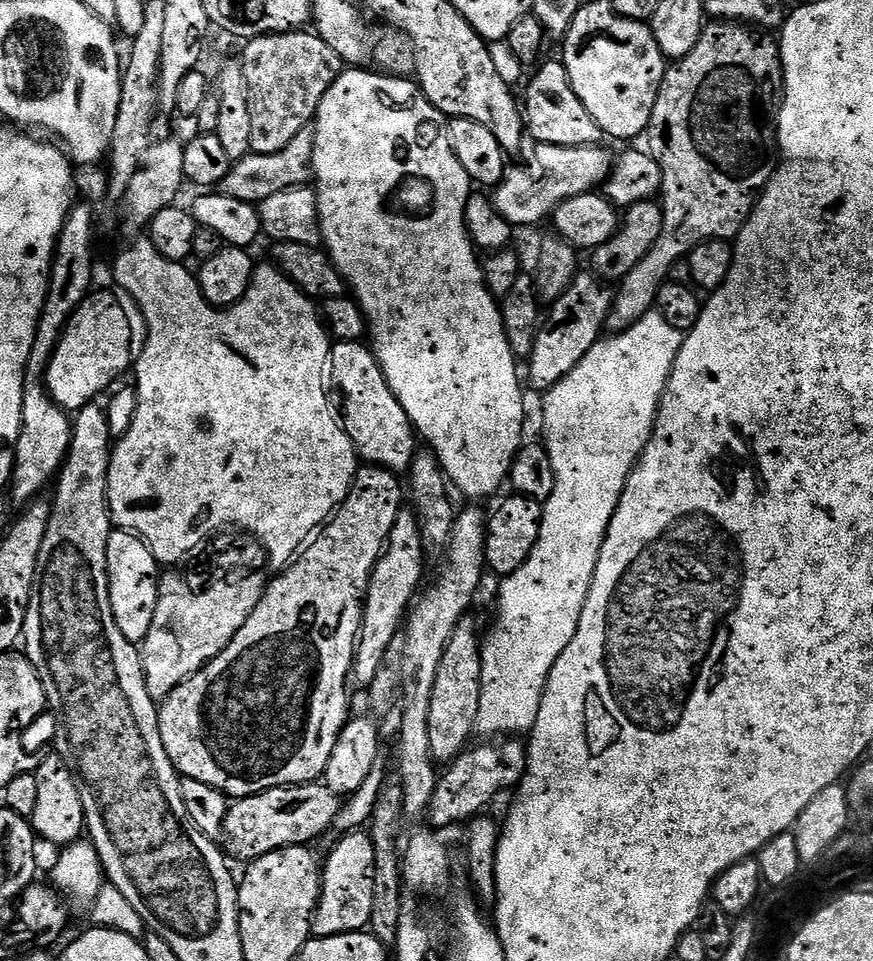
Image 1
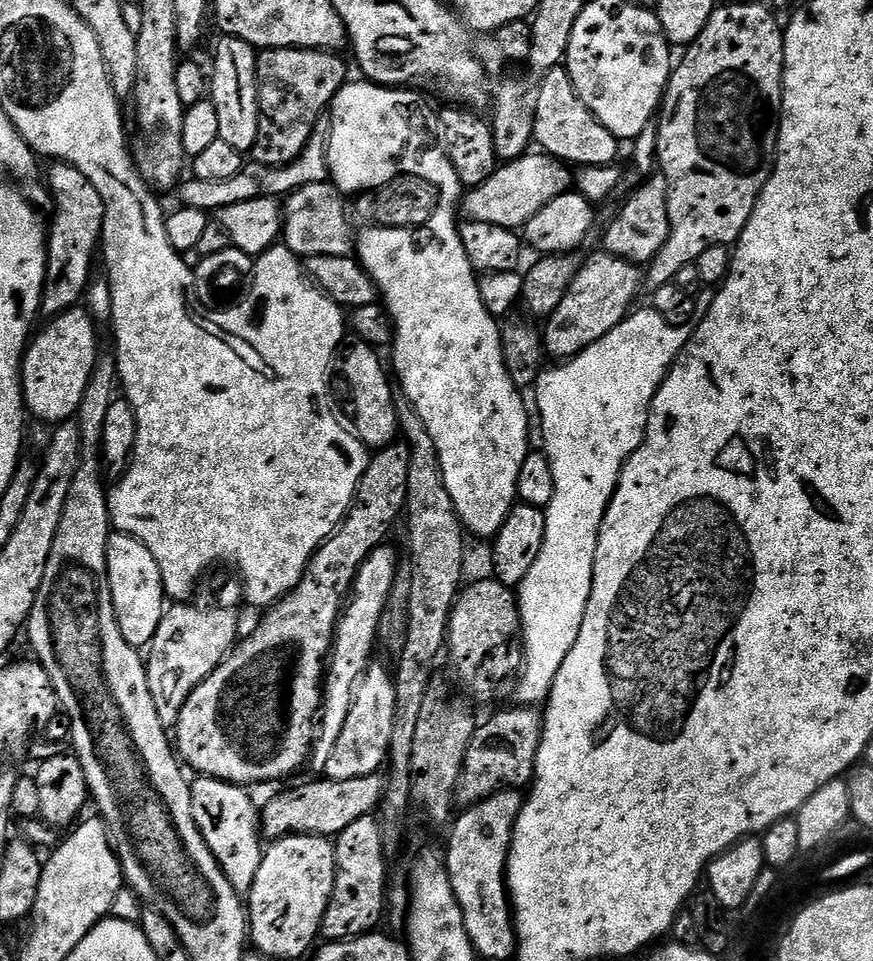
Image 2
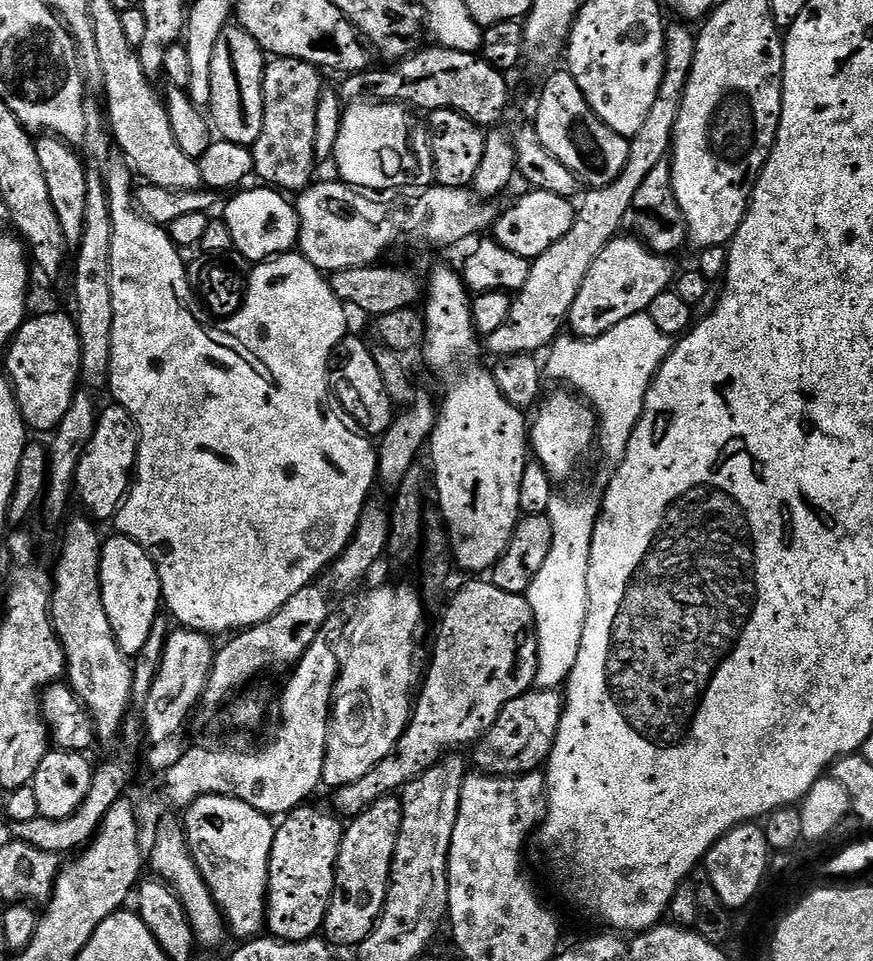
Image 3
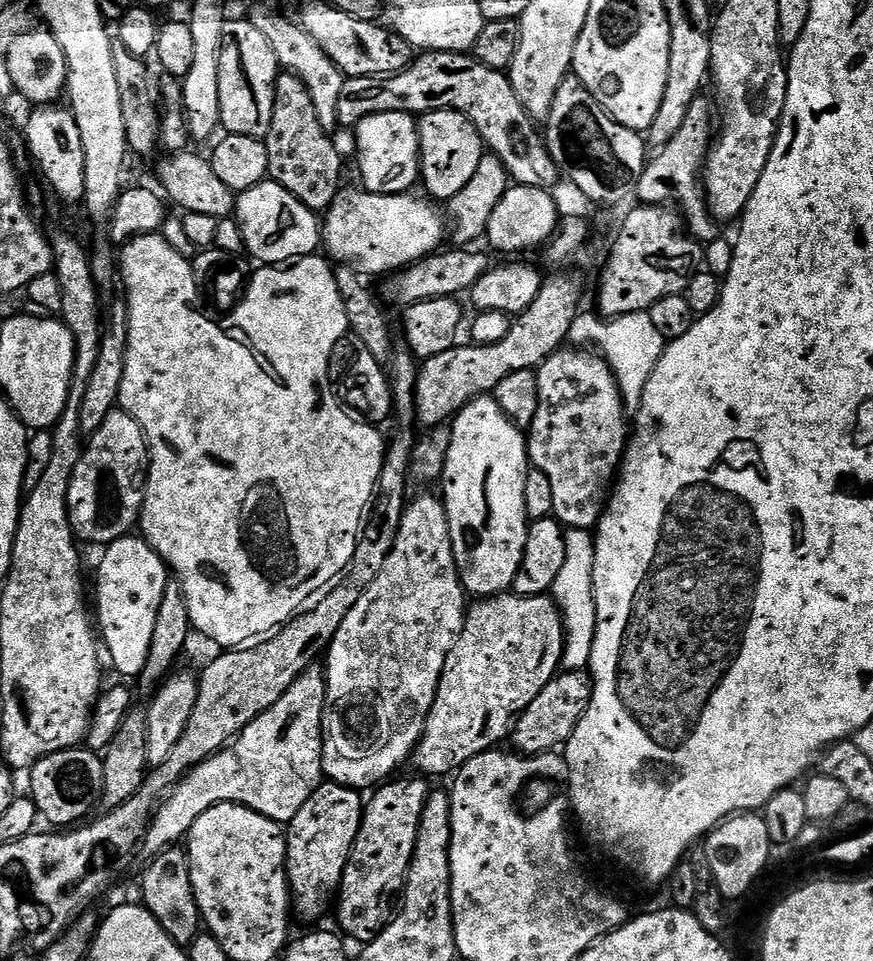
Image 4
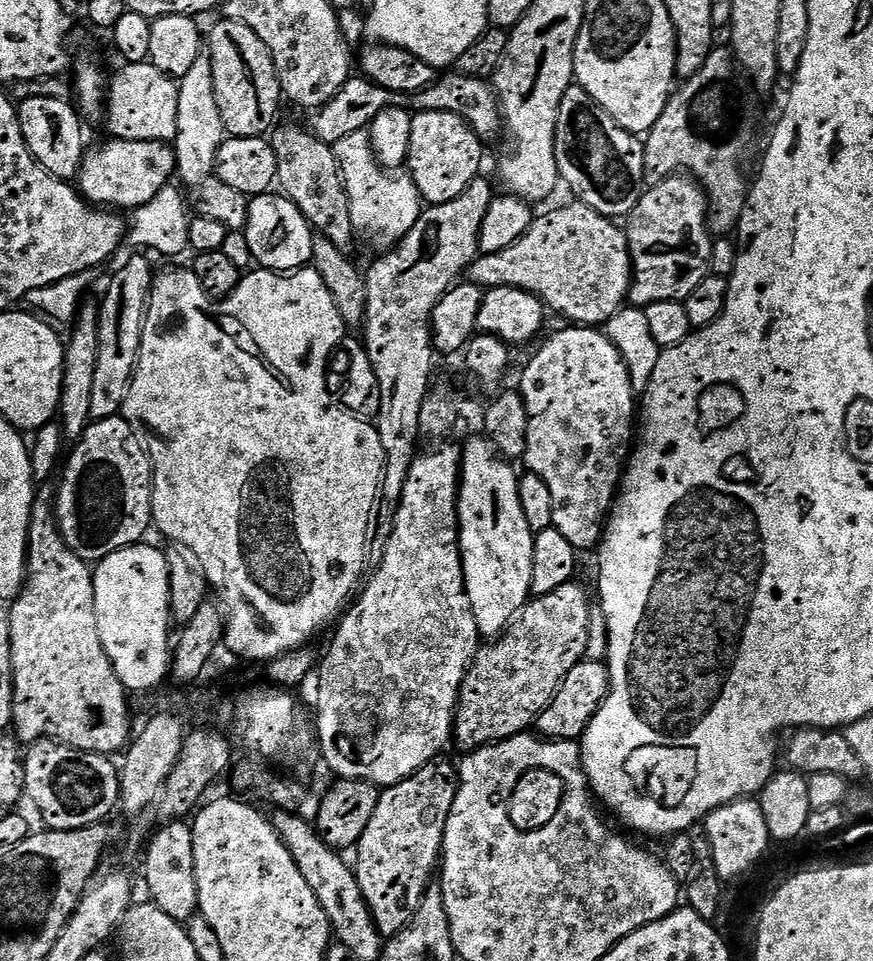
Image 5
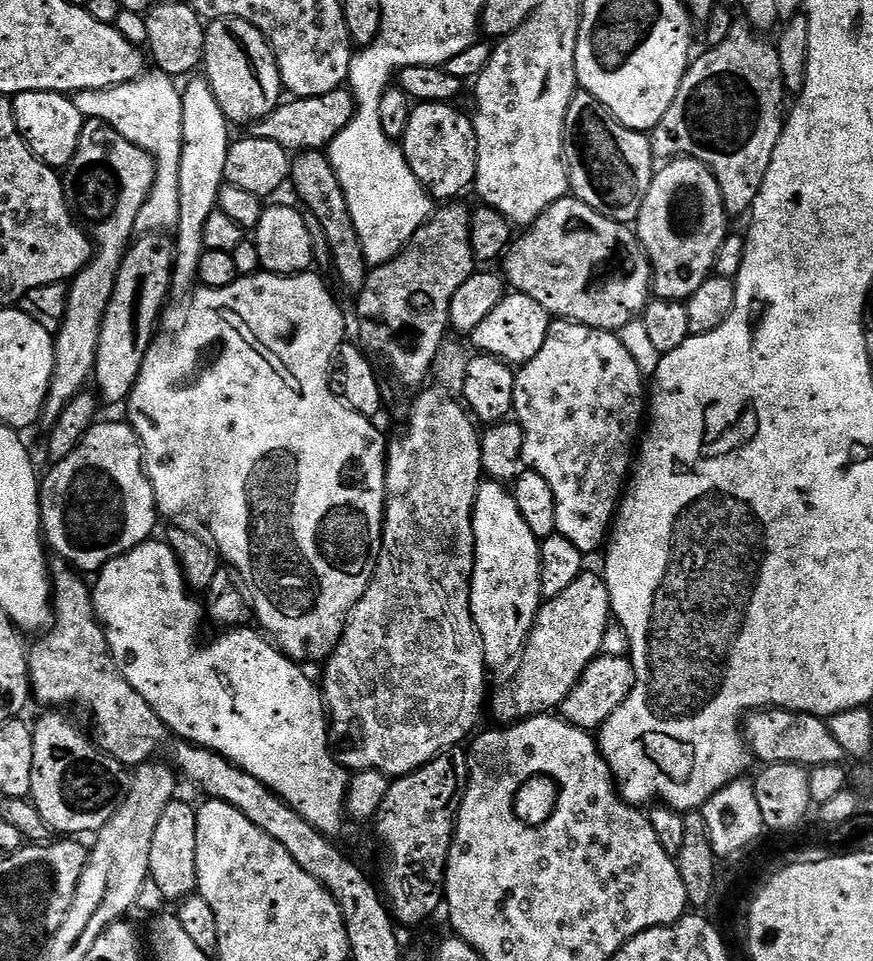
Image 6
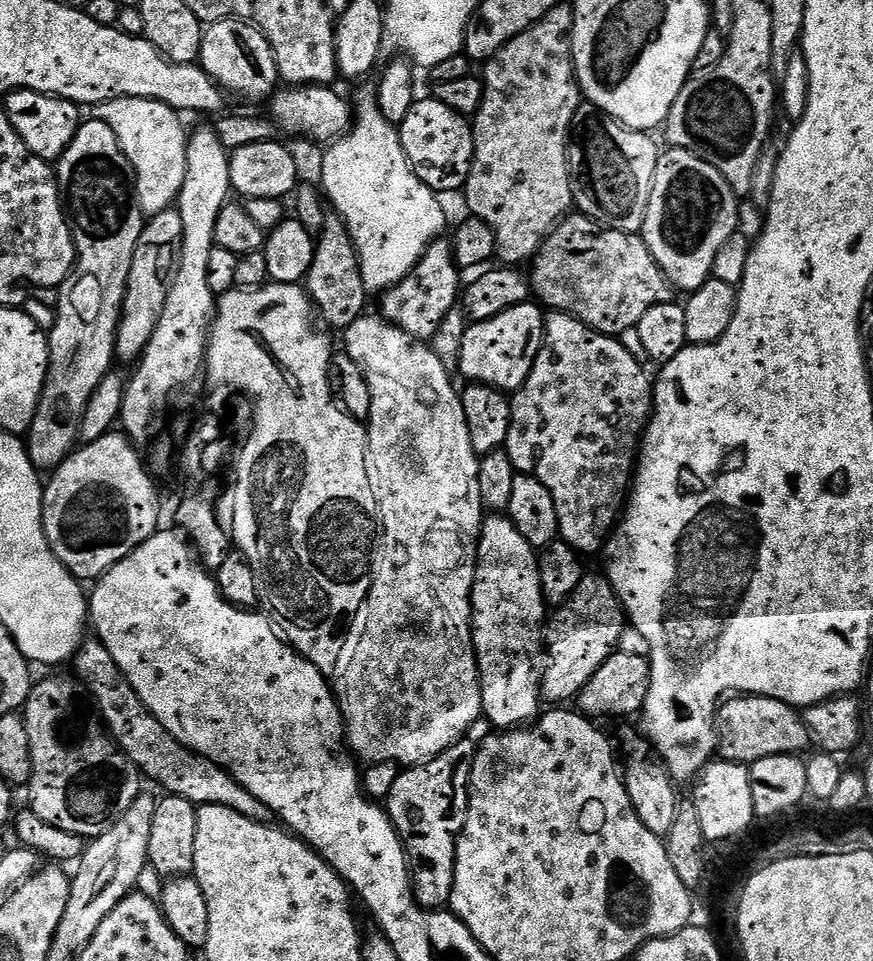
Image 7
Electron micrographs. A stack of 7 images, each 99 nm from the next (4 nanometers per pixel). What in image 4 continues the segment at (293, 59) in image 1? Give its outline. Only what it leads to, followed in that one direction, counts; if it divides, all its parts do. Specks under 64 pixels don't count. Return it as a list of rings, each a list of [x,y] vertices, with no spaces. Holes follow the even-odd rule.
[[[287,70],[281,71],[276,77],[276,93],[274,94],[274,118],[270,118],[270,130],[263,137],[268,155],[268,175],[294,198],[298,198],[313,212],[323,213],[332,204],[340,184],[340,152],[331,140],[329,133],[318,122],[318,114],[310,98],[310,92],[301,80]]]

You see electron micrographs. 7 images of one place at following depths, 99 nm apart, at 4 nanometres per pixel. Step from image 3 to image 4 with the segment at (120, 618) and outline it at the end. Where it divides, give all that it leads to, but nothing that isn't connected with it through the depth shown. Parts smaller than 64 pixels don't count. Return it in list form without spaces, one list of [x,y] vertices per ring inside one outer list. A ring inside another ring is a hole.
[[[136,534],[115,540],[103,552],[100,569],[96,572],[94,616],[98,621],[98,636],[106,652],[108,647],[108,652],[112,655],[113,666],[122,675],[136,678],[146,664],[147,654],[150,652],[158,610],[168,592],[166,590],[168,580],[170,581],[170,569],[162,557],[149,546],[147,540]]]

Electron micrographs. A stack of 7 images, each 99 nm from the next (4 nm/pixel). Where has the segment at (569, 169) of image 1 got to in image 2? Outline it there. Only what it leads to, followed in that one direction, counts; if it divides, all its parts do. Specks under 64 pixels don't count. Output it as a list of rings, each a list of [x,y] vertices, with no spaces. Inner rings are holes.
[[[525,154],[516,160],[501,163],[492,176],[486,178],[486,182],[471,189],[467,193],[468,197],[465,195],[462,200],[463,215],[469,220],[490,222],[494,226],[520,230],[546,202],[569,191],[570,172],[561,161],[547,154],[532,155]]]

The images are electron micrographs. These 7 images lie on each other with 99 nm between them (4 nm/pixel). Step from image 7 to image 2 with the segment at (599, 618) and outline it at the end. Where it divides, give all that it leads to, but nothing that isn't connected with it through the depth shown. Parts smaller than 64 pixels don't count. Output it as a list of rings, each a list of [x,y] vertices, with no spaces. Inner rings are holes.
[[[495,578],[476,580],[469,588],[468,585],[461,587],[456,598],[456,605],[452,608],[448,619],[446,656],[447,652],[448,664],[452,667],[452,676],[460,683],[461,690],[465,692],[463,695],[469,701],[494,699],[496,691],[508,679],[511,681],[522,667],[522,633],[517,593]],[[380,772],[366,774],[345,780],[312,780],[297,788],[280,792],[259,813],[263,835],[269,841],[280,840],[283,836],[339,836],[346,826],[358,822],[358,818],[373,815],[379,809],[384,796],[385,777]]]

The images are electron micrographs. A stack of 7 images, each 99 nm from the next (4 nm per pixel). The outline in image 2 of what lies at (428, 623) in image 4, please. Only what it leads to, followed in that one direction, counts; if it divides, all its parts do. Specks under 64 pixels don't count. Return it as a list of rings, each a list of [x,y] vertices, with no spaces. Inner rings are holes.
[[[378,662],[373,663],[368,671],[360,678],[360,683],[354,689],[352,705],[348,708],[346,722],[336,739],[336,745],[328,753],[323,761],[327,779],[345,780],[346,778],[358,778],[366,774],[380,772],[385,767],[390,746],[390,734],[394,730],[394,690],[396,682],[391,671],[388,672]]]

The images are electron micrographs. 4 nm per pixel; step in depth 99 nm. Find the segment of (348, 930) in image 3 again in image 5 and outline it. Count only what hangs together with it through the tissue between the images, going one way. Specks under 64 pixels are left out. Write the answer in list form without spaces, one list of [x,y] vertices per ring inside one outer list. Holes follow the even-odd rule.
[[[444,758],[422,766],[410,778],[387,785],[381,791],[370,818],[370,826],[362,834],[354,849],[354,871],[358,886],[368,899],[373,916],[383,917],[384,904],[392,896],[392,884],[388,875],[392,868],[404,868],[404,876],[416,884],[423,876],[437,871],[438,857],[442,852],[444,831],[448,821],[448,808],[454,806],[456,791],[460,785],[455,763],[447,764]]]

